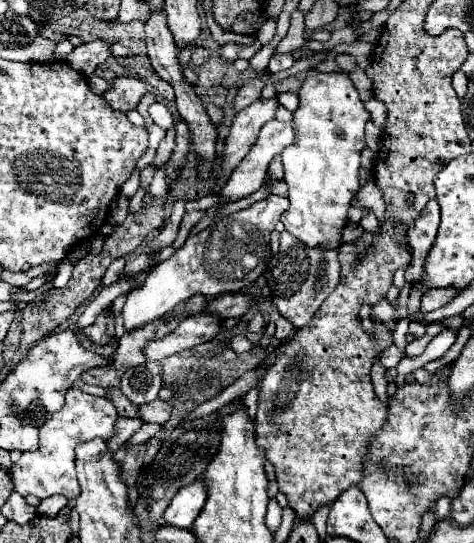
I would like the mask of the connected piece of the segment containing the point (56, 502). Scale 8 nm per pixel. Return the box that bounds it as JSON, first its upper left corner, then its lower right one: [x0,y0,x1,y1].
[37,495,67,517]

